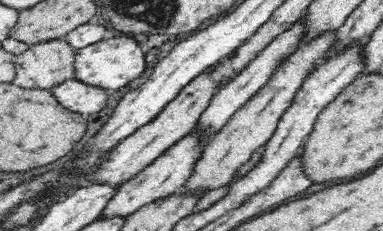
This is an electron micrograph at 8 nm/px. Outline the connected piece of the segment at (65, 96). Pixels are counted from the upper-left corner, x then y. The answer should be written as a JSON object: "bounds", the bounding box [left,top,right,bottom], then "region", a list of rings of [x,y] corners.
{"bounds":[53,80,107,118],"region":[[[67,80],[59,86],[54,86],[53,94],[61,106],[71,112],[77,112],[85,118],[107,108],[105,90],[96,86],[83,84],[79,80]]]}

